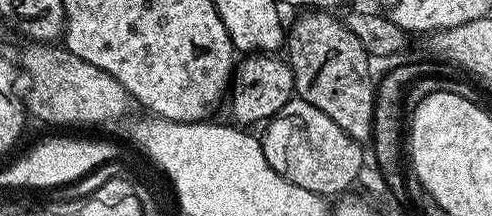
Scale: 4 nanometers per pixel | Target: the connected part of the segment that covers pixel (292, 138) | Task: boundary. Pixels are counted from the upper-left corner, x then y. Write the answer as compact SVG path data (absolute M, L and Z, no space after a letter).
M292 98L289 103L274 114L264 126L265 133L261 135L260 145L266 161L273 171L288 179L295 186L304 187L307 191L313 191L322 197L340 196L344 194L358 177L363 167L362 144L345 135L341 127L334 123L323 111L313 104L305 103L299 98Z

